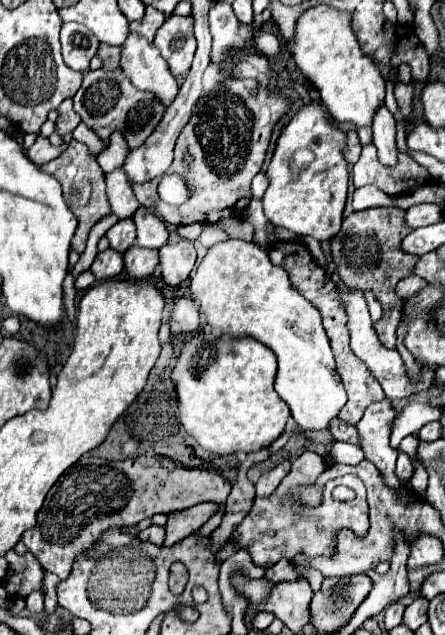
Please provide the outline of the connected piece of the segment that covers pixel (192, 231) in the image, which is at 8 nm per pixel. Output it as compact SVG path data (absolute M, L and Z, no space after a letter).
M193 223L186 226L178 226L175 232L183 239L195 241L198 239L204 229L204 224Z

